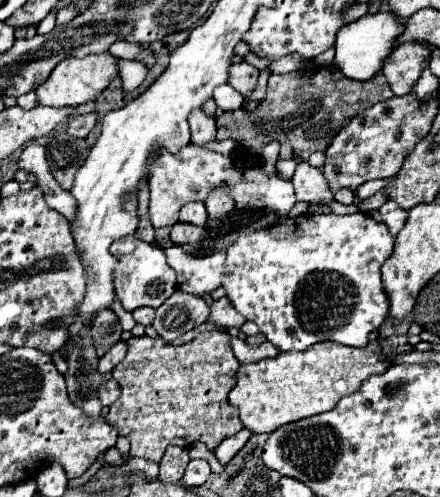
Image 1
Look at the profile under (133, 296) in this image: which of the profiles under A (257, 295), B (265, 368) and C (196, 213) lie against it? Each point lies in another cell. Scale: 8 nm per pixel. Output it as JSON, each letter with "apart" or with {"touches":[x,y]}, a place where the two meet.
{"A":"apart","B":"apart","C":"apart"}

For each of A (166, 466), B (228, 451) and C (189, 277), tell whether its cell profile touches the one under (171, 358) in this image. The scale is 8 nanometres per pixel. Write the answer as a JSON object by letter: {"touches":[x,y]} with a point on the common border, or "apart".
{"A":{"touches":[169,446]},"B":{"touches":[226,437]},"C":"apart"}

